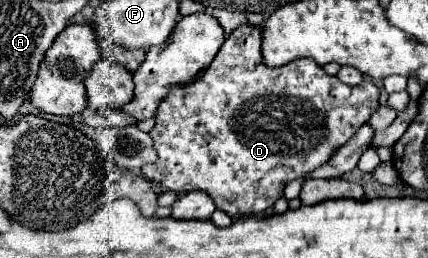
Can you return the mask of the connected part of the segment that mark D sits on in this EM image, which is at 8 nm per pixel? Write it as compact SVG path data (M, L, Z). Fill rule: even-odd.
M244 24L240 28L236 28L224 42L224 46L220 48L218 56L212 60L212 64L202 70L190 84L182 84L182 86L172 86L170 94L160 102L158 110L156 110L156 124L154 128L150 130L150 136L154 140L154 150L158 154L156 162L148 164L142 168L142 174L154 182L154 184L160 184L164 190L170 190L170 192L176 192L176 194L182 194L182 192L190 192L190 190L202 190L206 192L216 208L224 210L226 214L230 214L230 218L242 218L242 216L250 216L250 214L260 214L268 208L274 206L274 202L282 196L282 190L284 186L290 182L290 180L296 180L296 178L308 178L310 170L316 170L318 166L326 166L326 162L330 160L330 154L334 154L334 150L338 150L340 146L344 146L354 134L356 130L370 120L370 116L378 110L380 106L380 90L378 86L364 78L364 82L360 82L358 86L346 86L342 84L336 76L328 76L322 66L318 66L312 58L296 58L294 62L288 62L286 66L280 66L280 68L270 68L262 62L262 50L260 50L260 38L262 38L262 28L258 26L252 26L252 24Z

